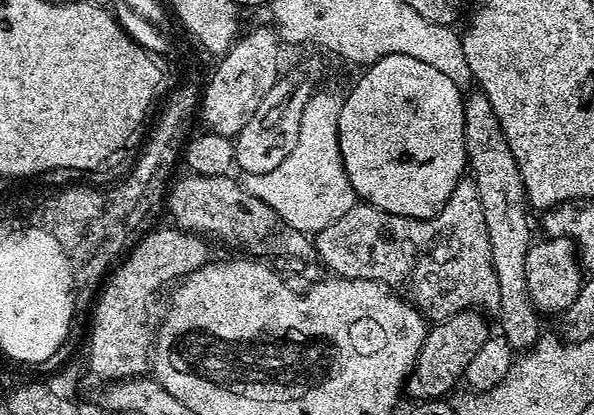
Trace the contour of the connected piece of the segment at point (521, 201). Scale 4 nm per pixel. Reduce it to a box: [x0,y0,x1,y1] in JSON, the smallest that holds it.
[463,93,541,351]

